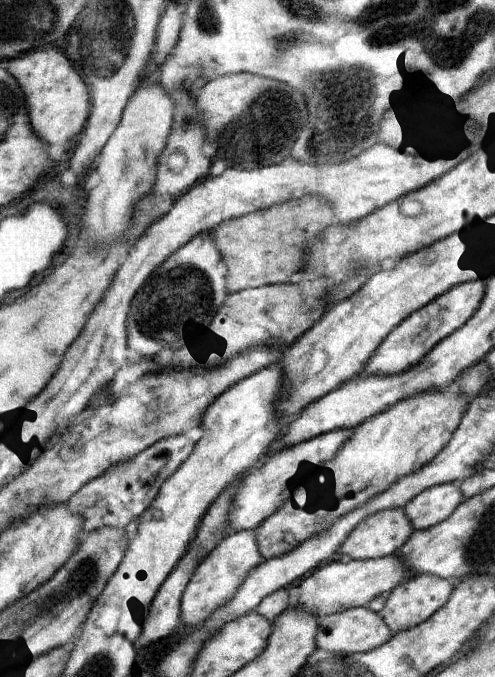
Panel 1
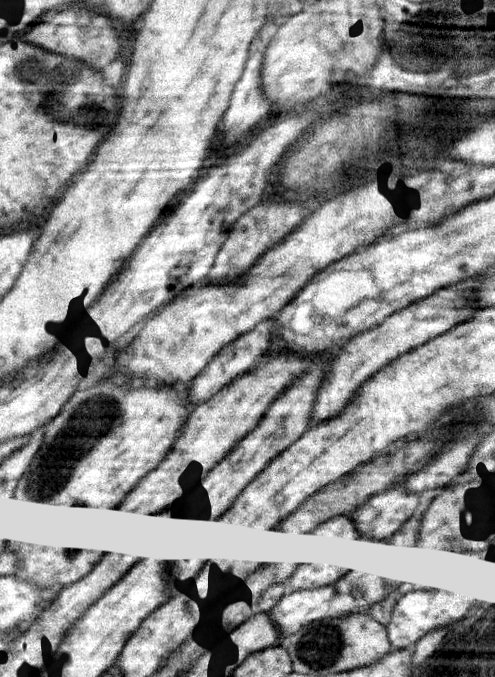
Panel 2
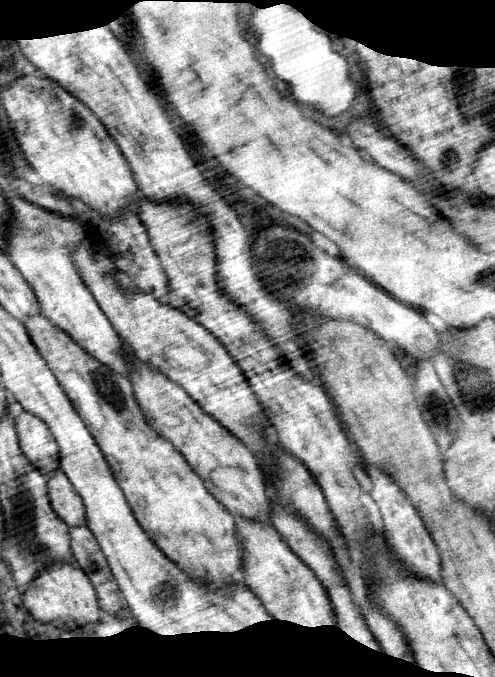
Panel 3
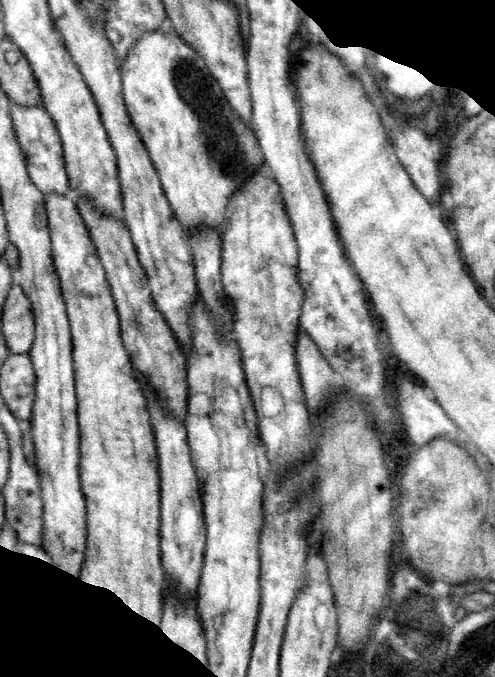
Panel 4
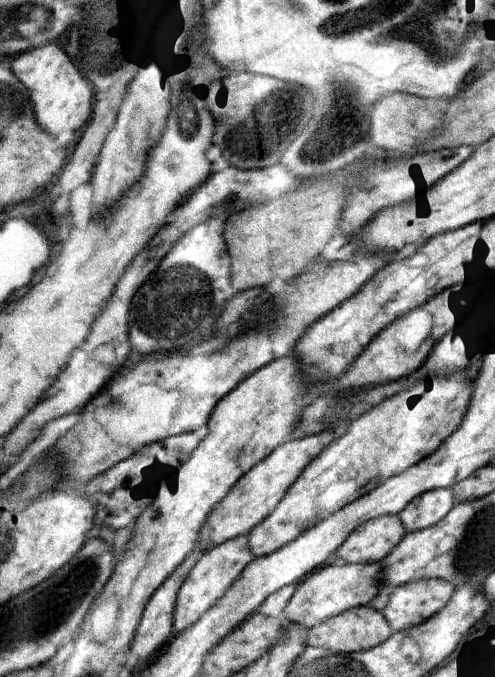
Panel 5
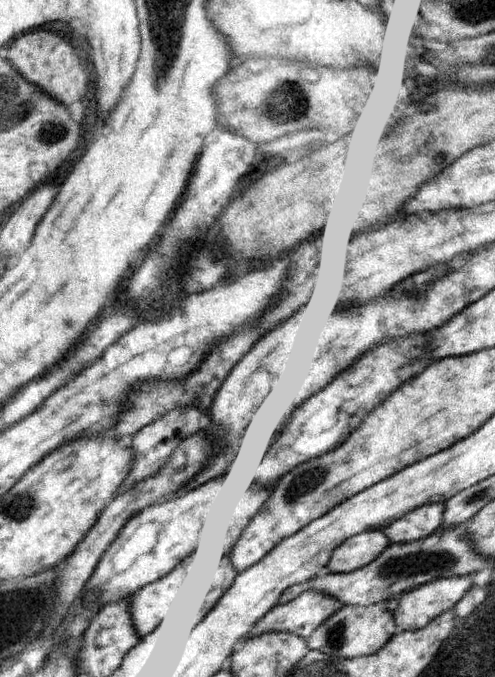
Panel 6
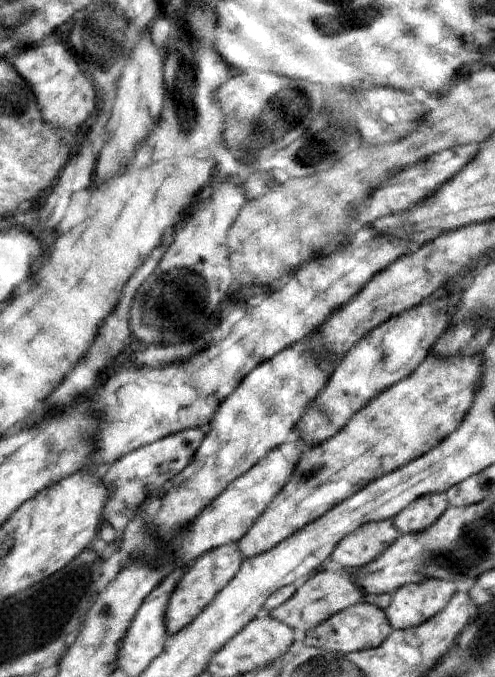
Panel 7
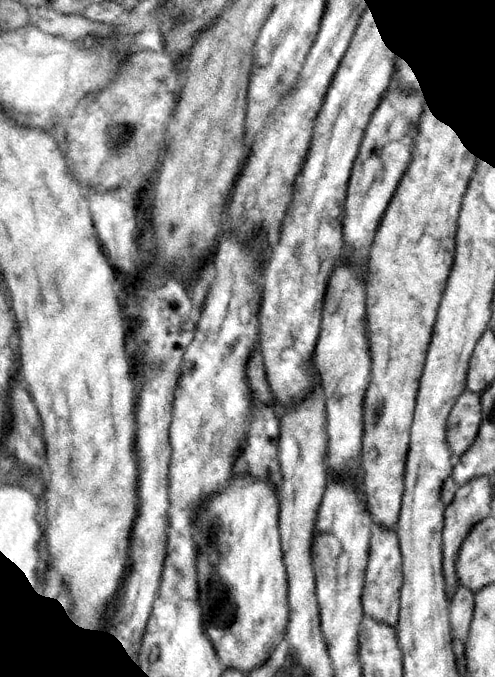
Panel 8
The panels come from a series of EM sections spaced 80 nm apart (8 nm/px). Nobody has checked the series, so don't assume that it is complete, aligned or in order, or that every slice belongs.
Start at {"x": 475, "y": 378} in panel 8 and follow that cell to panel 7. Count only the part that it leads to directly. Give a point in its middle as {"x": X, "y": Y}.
{"x": 423, "y": 513}

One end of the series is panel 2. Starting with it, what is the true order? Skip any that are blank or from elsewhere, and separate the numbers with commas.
2, 4, 8, 6, 3, 7, 5, 1

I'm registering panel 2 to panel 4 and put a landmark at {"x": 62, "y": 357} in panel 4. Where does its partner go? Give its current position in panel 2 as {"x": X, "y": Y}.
{"x": 347, "y": 484}

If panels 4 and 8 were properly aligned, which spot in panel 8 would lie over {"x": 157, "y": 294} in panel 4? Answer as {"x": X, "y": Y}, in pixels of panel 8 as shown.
{"x": 318, "y": 410}

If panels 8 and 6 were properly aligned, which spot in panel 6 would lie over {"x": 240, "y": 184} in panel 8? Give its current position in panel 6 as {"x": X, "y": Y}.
{"x": 367, "y": 229}

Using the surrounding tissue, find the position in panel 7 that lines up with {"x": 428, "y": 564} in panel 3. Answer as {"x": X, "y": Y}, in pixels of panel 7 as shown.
{"x": 468, "y": 152}

